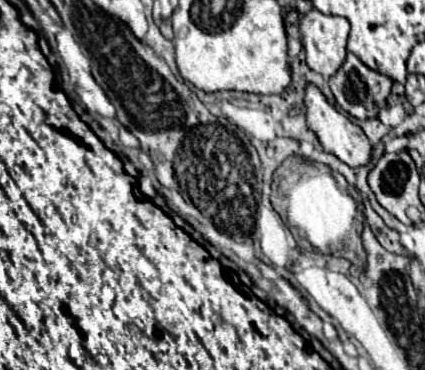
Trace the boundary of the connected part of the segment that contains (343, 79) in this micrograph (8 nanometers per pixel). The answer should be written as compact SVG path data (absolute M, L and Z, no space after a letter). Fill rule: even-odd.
M348 53L346 61L342 63L342 67L338 69L336 75L330 77L330 89L338 101L338 105L348 111L352 117L356 119L370 119L376 117L378 111L386 105L386 97L390 95L390 87L392 87L392 79L368 69L356 55Z

